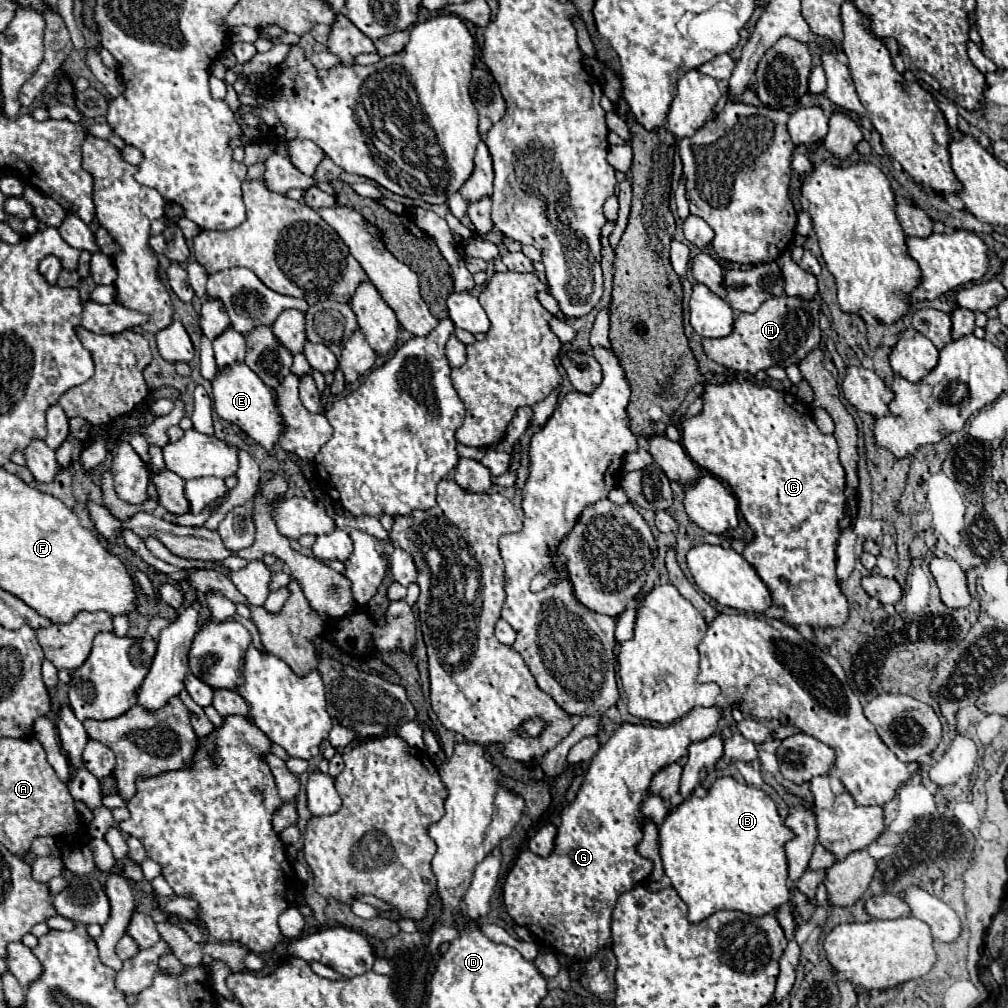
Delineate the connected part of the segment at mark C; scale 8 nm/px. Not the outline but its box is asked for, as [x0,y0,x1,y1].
[681,370,849,628]

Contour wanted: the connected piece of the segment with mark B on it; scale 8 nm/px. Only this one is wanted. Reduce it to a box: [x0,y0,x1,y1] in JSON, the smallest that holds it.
[659,776,793,922]

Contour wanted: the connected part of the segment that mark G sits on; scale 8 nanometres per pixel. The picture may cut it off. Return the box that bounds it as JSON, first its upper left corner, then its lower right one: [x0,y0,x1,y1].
[503,708,721,960]

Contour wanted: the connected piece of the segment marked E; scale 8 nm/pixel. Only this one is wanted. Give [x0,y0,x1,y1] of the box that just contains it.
[211,362,283,450]

